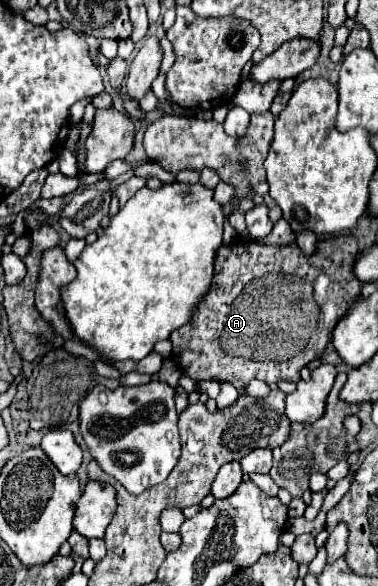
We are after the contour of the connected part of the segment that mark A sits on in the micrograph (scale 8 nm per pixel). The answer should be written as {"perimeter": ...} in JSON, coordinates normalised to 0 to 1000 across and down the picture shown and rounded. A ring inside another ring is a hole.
{"perimeter":[[[892,399],[860,406],[854,413],[844,410],[828,433],[802,433],[780,413],[717,420],[622,410],[606,420],[579,420],[563,444],[569,464],[553,498],[511,529],[505,549],[452,570],[458,614],[516,652],[606,652],[632,666],[632,672],[648,672],[648,655],[664,648],[696,648],[706,655],[738,648],[786,652],[796,645],[796,628],[865,594],[876,563],[955,502],[955,485],[934,468],[944,433],[950,423],[934,399]]]}

